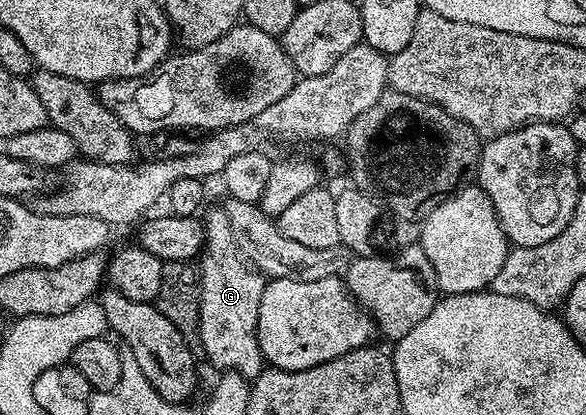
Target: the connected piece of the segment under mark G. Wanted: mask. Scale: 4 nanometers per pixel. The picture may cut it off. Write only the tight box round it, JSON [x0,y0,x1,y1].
[197,207,265,379]

